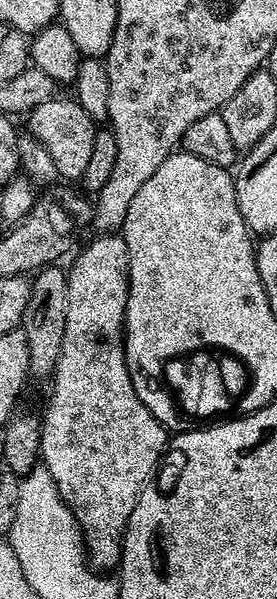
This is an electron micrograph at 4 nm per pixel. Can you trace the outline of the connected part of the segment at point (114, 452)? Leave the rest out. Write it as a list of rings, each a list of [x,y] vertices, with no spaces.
[[[112,231],[102,235],[95,235],[95,238],[74,254],[75,262],[71,269],[66,270],[67,286],[69,287],[69,311],[65,311],[65,335],[61,355],[55,364],[55,372],[51,385],[51,398],[47,401],[47,410],[41,413],[41,443],[39,451],[41,454],[41,465],[53,475],[53,483],[57,483],[57,491],[61,499],[71,509],[71,514],[77,519],[79,530],[83,532],[83,547],[87,550],[87,559],[92,569],[96,571],[111,571],[118,566],[123,559],[123,533],[127,530],[129,515],[133,515],[133,507],[137,507],[137,499],[147,482],[155,476],[162,460],[165,450],[169,445],[169,429],[149,412],[149,407],[137,399],[137,391],[133,391],[133,383],[129,379],[127,360],[123,350],[123,334],[127,319],[127,296],[129,295],[129,247],[125,239],[118,232]]]

